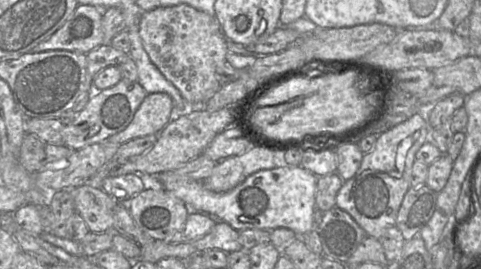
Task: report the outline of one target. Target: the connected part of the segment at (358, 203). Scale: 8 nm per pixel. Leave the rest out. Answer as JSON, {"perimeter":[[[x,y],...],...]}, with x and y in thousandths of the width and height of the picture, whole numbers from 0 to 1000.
{"perimeter":[[[871,424],[786,502],[775,554],[755,576],[738,654],[715,673],[699,729],[699,770],[719,784],[763,877],[792,885],[811,844],[823,836],[838,736],[854,699],[863,572],[890,524],[890,461]]]}

